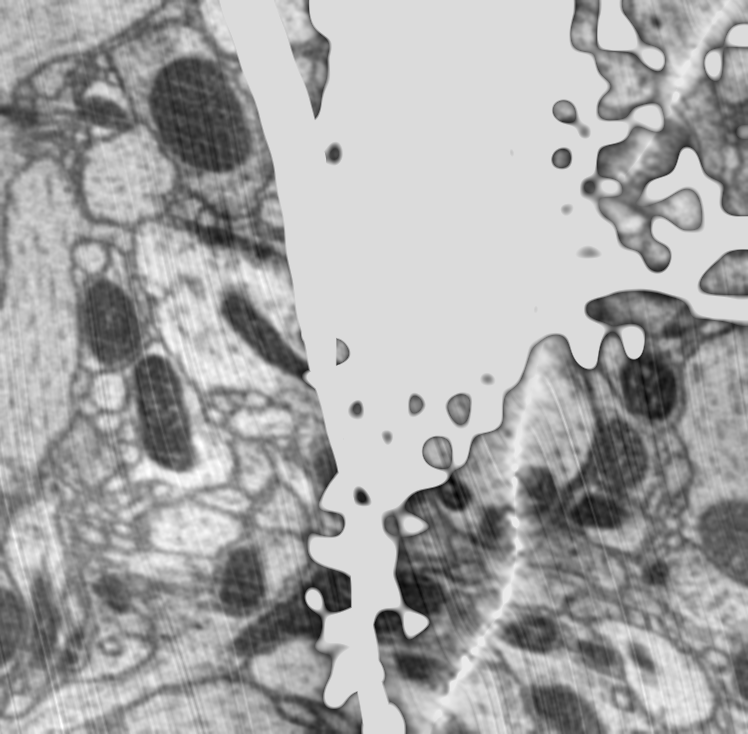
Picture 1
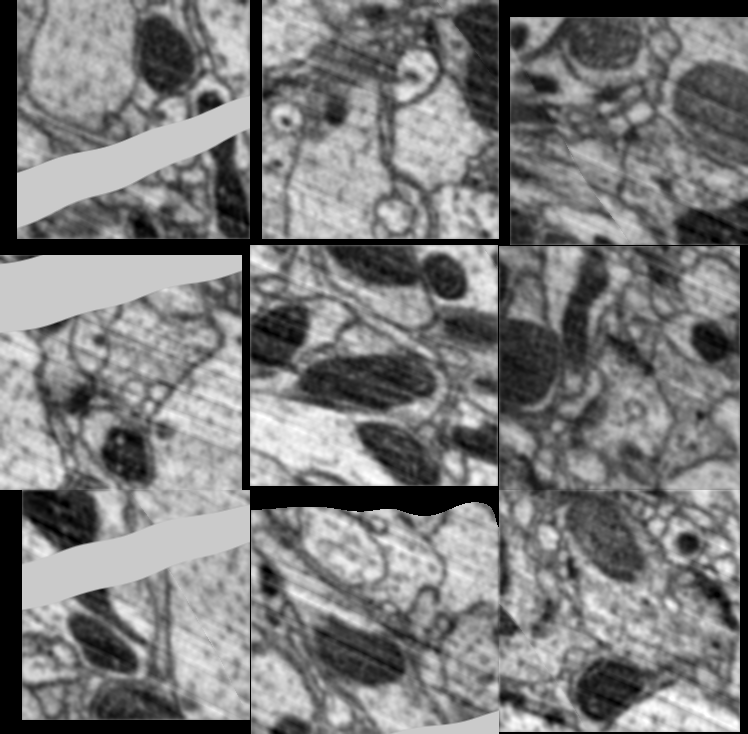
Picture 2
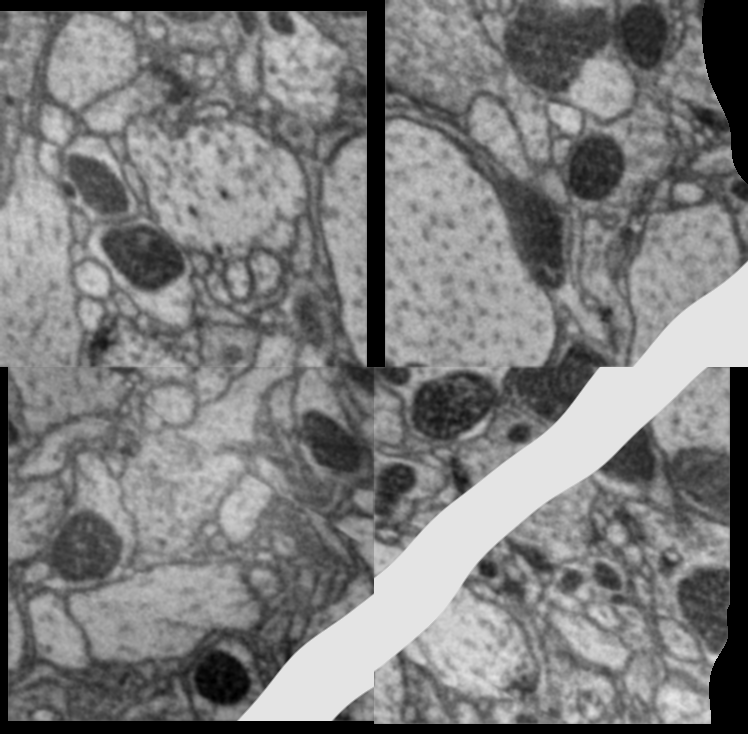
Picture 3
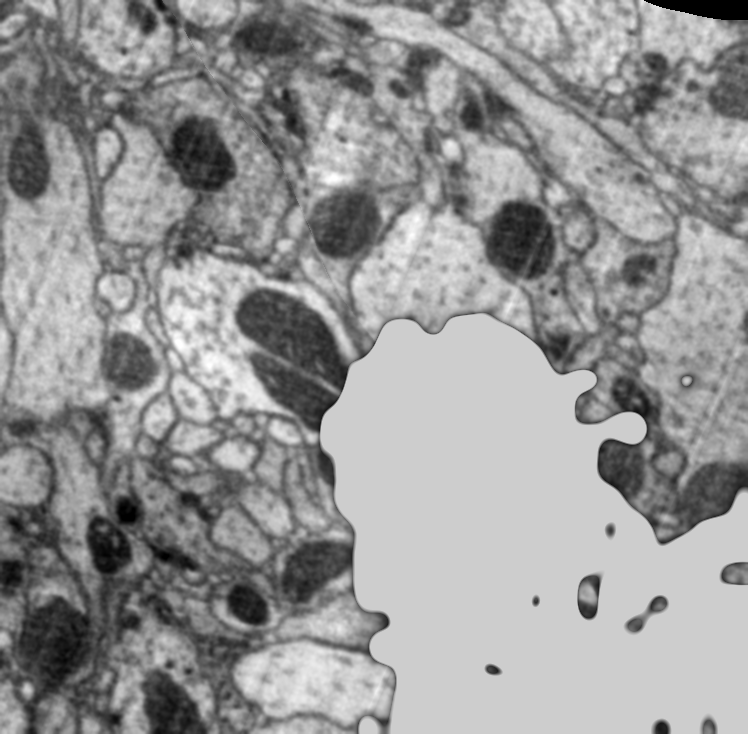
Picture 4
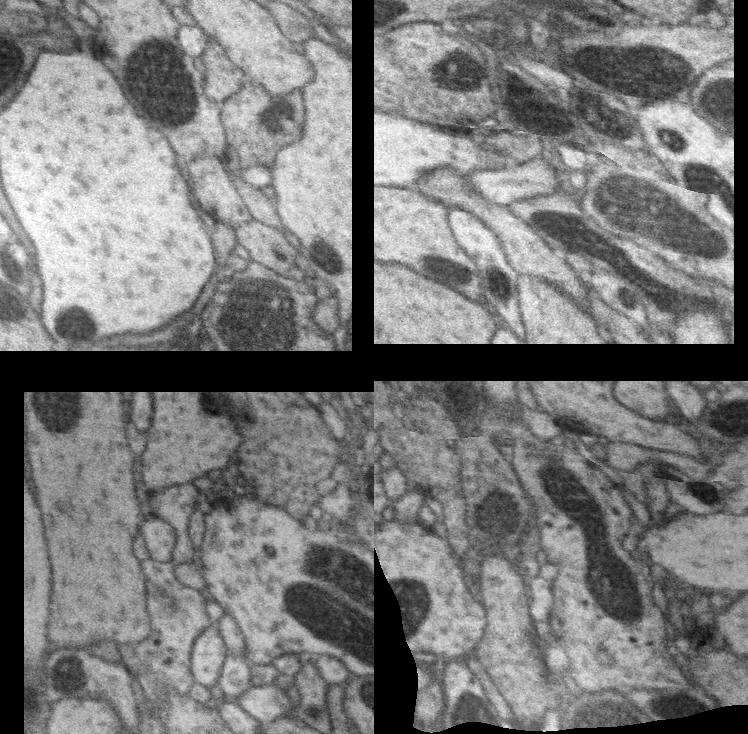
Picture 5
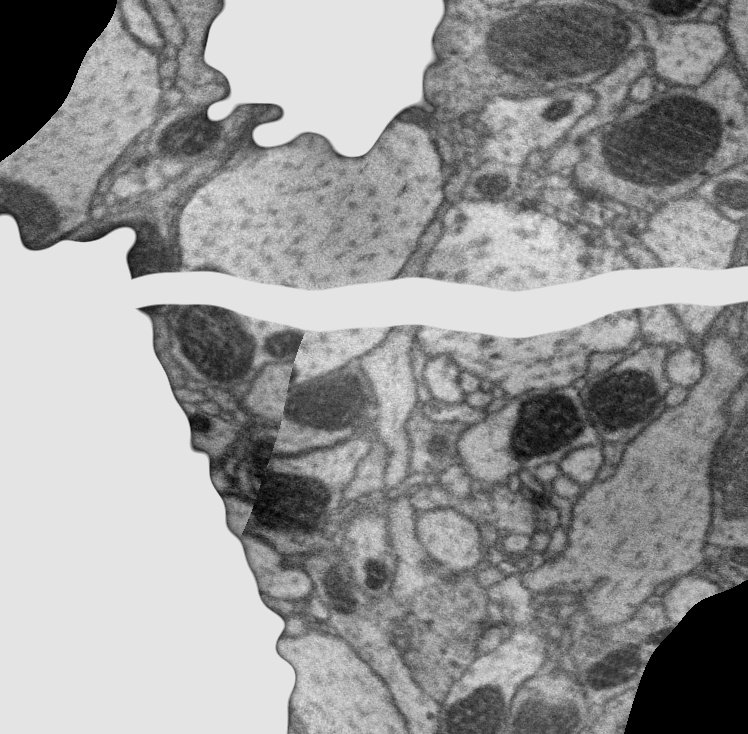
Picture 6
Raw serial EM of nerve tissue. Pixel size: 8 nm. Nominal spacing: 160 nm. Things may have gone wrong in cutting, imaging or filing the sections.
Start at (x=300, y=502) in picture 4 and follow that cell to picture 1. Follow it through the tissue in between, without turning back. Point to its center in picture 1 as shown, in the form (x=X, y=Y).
(x=281, y=511)

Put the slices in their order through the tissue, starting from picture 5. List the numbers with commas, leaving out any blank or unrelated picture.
5, 4, 2, 1, 6, 3

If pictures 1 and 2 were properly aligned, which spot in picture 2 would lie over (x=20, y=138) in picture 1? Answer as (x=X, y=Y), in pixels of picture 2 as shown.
(x=330, y=99)

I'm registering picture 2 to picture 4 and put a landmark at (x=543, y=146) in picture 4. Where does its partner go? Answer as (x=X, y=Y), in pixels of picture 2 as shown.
(x=329, y=651)

